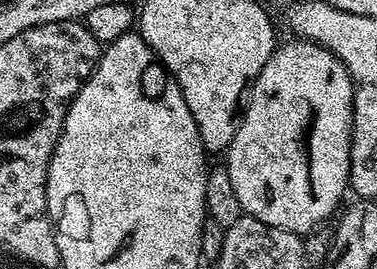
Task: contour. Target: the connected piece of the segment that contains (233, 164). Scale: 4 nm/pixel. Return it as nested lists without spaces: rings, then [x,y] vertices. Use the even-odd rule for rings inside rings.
[[[293,38],[291,42],[277,46],[252,82],[234,141],[226,152],[226,166],[243,214],[252,215],[271,227],[305,233],[314,230],[323,219],[337,214],[340,198],[350,187],[354,80],[346,65],[330,53],[330,49],[306,39]]]

